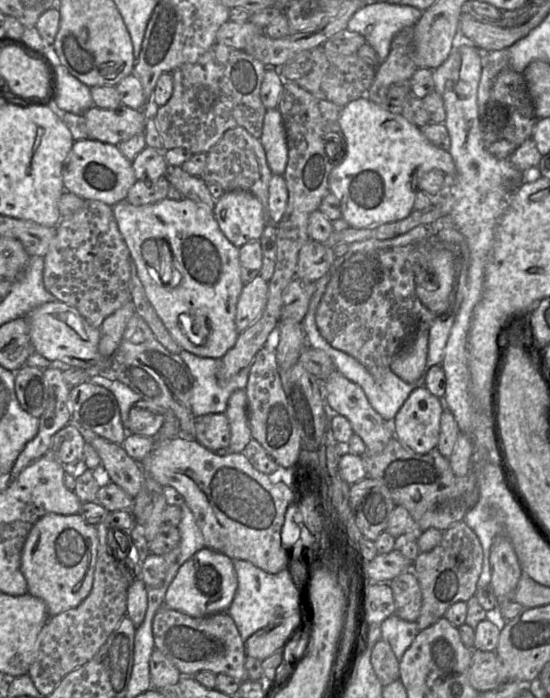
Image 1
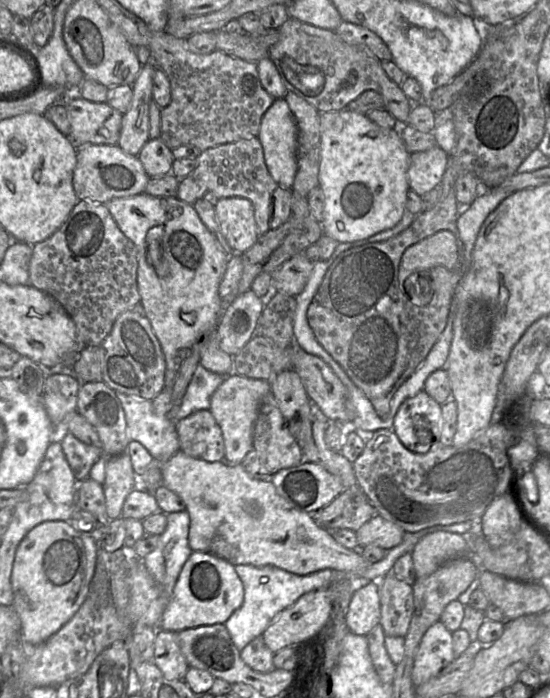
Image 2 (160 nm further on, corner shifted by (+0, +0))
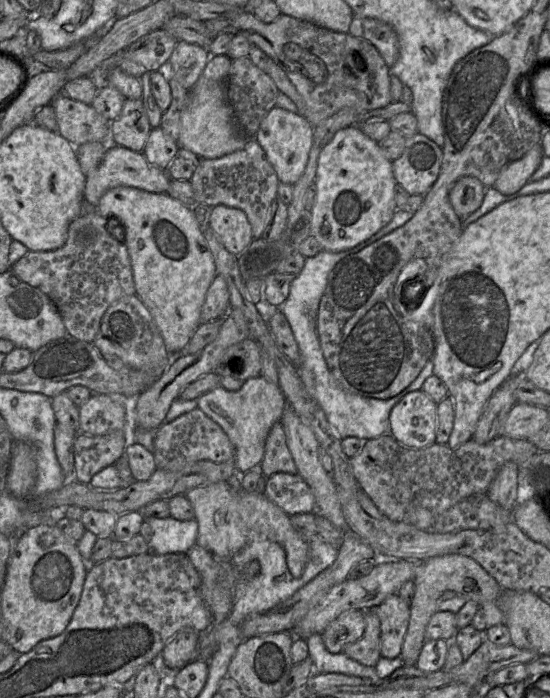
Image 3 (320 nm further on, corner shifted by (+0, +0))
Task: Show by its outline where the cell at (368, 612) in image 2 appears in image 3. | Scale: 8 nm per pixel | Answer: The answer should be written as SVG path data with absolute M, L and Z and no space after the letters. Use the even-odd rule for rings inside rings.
M350 610L340 614L330 622L321 633L325 647L332 654L359 640L365 631L365 613L362 610Z

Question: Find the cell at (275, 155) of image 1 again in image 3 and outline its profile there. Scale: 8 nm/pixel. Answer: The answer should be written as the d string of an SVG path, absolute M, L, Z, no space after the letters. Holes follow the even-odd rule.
M277 106L262 120L255 139L264 149L281 183L294 185L304 173L313 143L313 130L304 116Z

